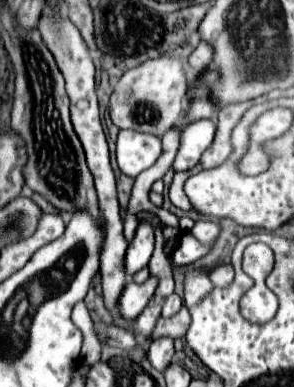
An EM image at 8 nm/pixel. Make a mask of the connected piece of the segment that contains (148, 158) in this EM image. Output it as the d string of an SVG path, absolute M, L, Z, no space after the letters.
M121 129L117 135L117 165L127 177L137 177L161 155L161 139L151 133Z

